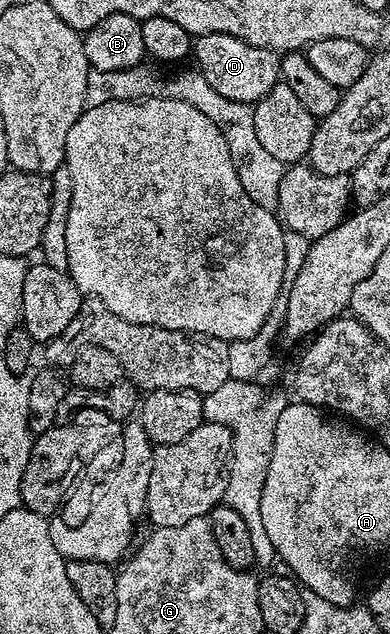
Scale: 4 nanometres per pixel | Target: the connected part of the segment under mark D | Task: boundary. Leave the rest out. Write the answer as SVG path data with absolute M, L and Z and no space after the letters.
M224 33L198 34L193 41L193 61L214 91L233 101L260 101L281 77L276 50L262 49Z

